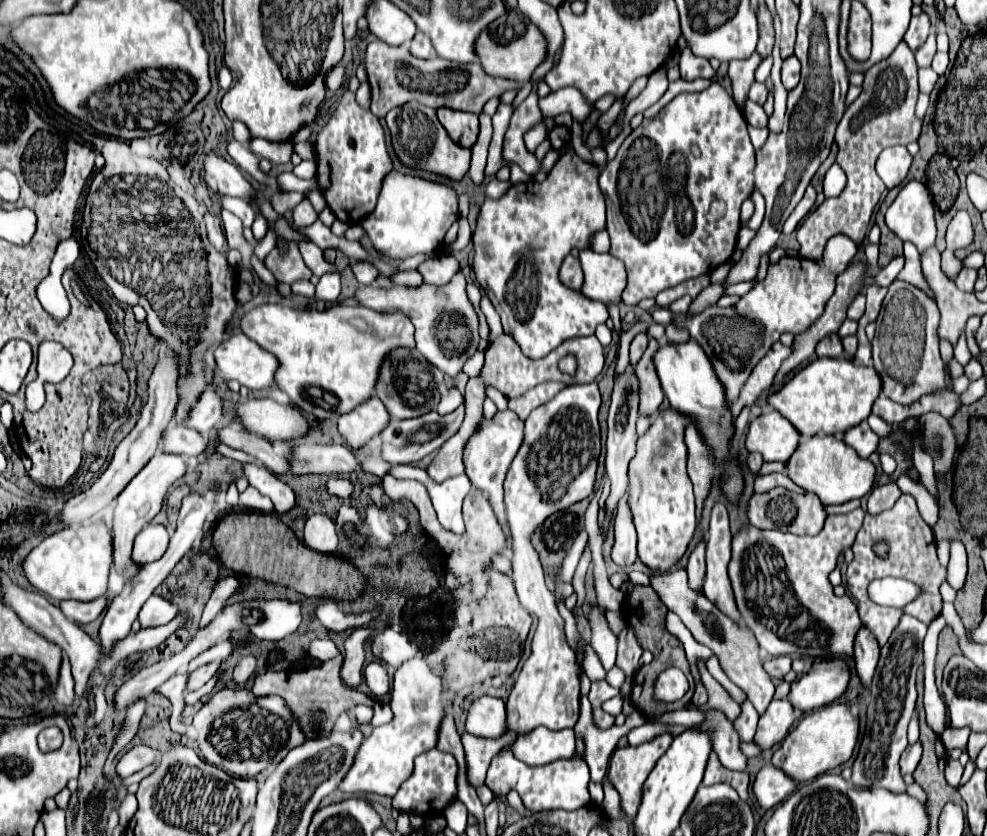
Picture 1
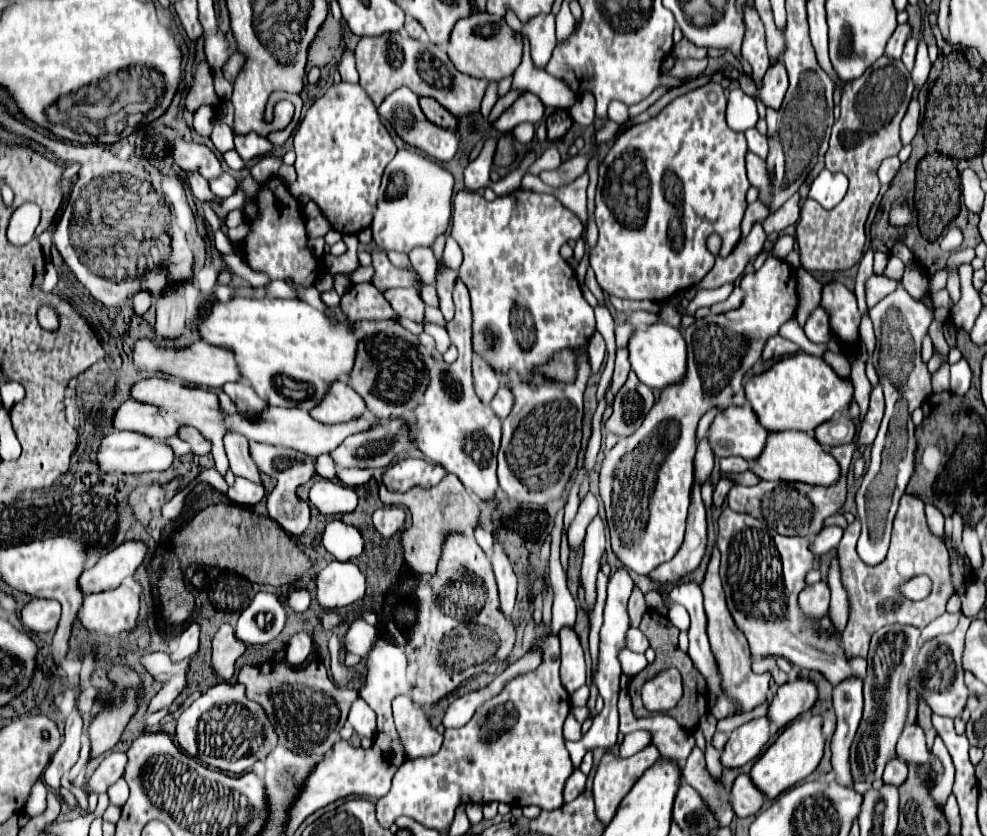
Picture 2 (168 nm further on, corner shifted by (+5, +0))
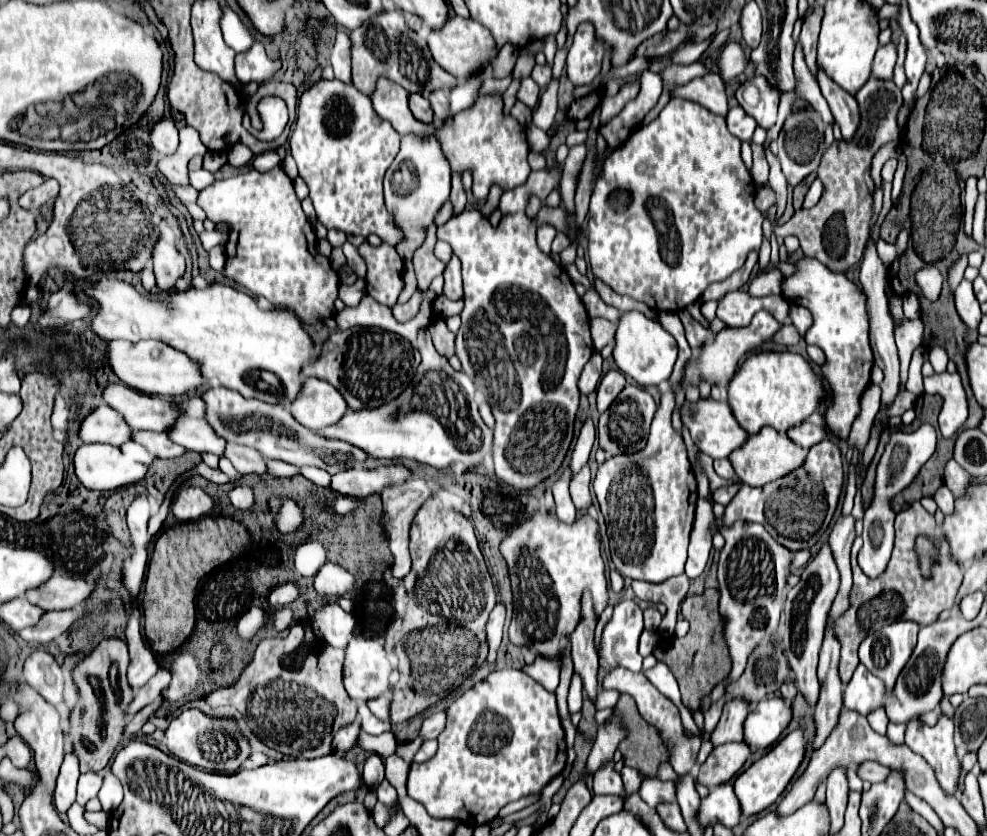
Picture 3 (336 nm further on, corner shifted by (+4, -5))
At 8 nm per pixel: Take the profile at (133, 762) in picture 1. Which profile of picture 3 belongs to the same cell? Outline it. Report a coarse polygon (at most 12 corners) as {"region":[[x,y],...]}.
{"region":[[81,774],[77,802],[85,806],[97,796],[103,776]]}

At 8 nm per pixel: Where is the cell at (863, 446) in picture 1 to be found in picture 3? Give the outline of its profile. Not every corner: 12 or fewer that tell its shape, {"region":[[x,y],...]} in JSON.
{"region":[[815,420],[787,430],[805,450],[829,438],[827,428]]}

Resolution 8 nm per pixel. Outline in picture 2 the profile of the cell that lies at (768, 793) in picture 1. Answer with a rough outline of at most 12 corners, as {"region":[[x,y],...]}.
{"region":[[738,775],[728,793],[736,817],[760,811],[764,795],[748,775]]}

